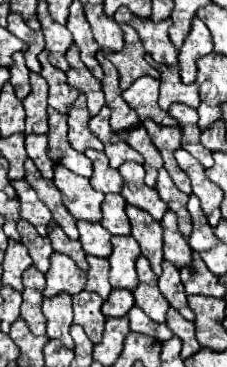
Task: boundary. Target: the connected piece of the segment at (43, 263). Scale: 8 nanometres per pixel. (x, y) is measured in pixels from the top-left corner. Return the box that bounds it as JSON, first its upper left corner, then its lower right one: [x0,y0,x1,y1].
[19,221,53,273]

